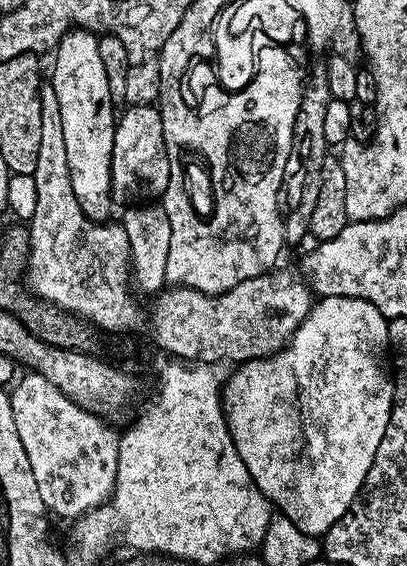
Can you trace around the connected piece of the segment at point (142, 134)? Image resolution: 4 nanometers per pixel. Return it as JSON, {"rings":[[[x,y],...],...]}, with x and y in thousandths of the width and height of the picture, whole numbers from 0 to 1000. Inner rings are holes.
{"rings":[[[376,184],[312,187],[302,196],[285,219],[273,277],[278,353],[302,362],[349,362],[391,353],[428,316],[428,290],[413,284],[408,270],[393,270],[408,263],[393,196]]]}

